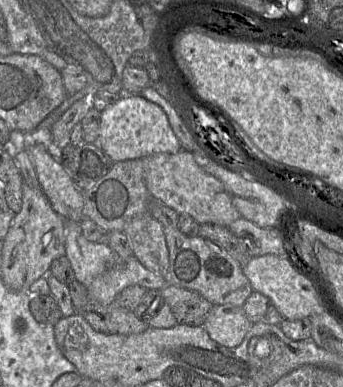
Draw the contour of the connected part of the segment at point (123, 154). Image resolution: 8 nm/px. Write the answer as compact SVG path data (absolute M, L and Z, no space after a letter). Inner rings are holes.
M120 94L116 102L101 111L98 145L114 162L182 149L164 110L140 94Z

